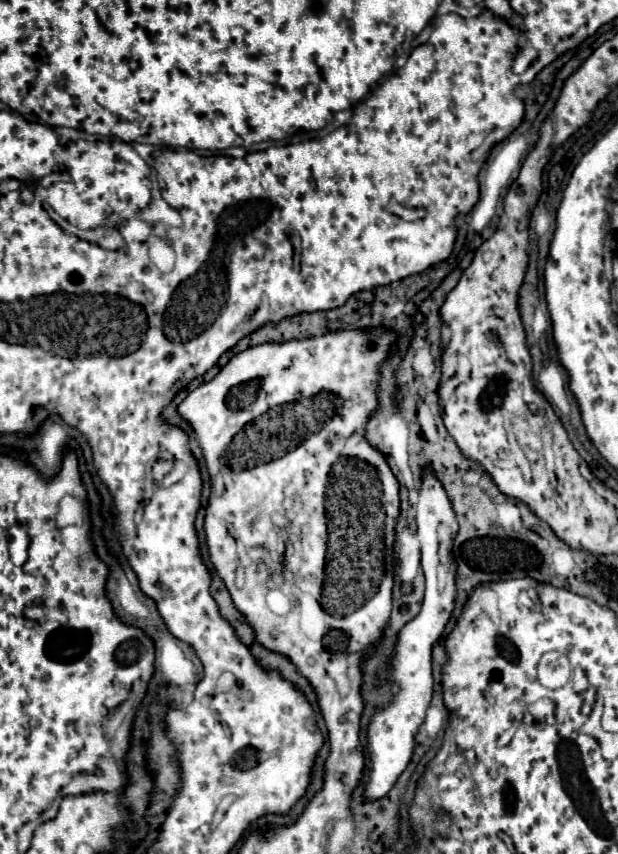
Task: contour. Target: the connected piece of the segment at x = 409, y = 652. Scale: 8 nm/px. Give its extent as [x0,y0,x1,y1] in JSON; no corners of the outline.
[364,471,456,799]

